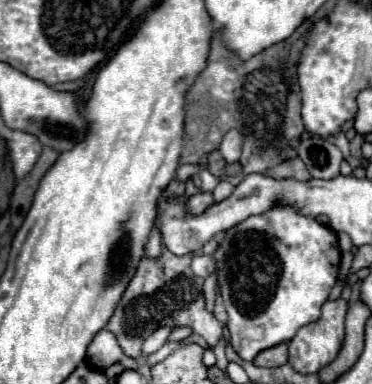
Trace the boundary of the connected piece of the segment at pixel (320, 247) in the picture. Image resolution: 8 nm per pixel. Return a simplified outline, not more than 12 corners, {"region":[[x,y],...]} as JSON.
{"region":[[274,206],[214,256],[246,362],[318,320],[338,280],[328,226]]}

